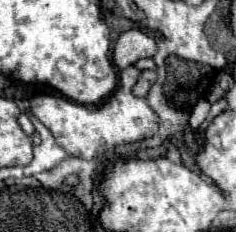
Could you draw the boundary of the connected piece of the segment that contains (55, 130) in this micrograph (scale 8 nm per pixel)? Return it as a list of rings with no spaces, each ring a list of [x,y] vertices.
[[[137,67],[123,69],[119,73],[119,89],[101,105],[87,107],[57,95],[37,95],[31,99],[31,113],[53,133],[57,145],[65,149],[69,155],[79,159],[97,159],[103,153],[115,149],[117,145],[139,143],[143,139],[149,139],[159,129],[157,113],[145,99],[137,99],[131,91],[139,75],[141,71]]]

